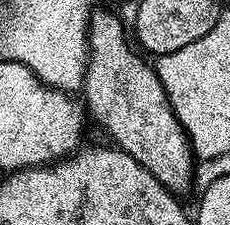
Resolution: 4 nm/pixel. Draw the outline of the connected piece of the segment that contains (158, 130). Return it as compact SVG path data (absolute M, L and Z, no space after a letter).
M92 16L87 26L87 47L87 78L81 90L82 96L87 96L86 112L95 116L118 148L133 155L167 190L183 195L192 188L197 161L154 68L131 50L122 23L111 17Z

